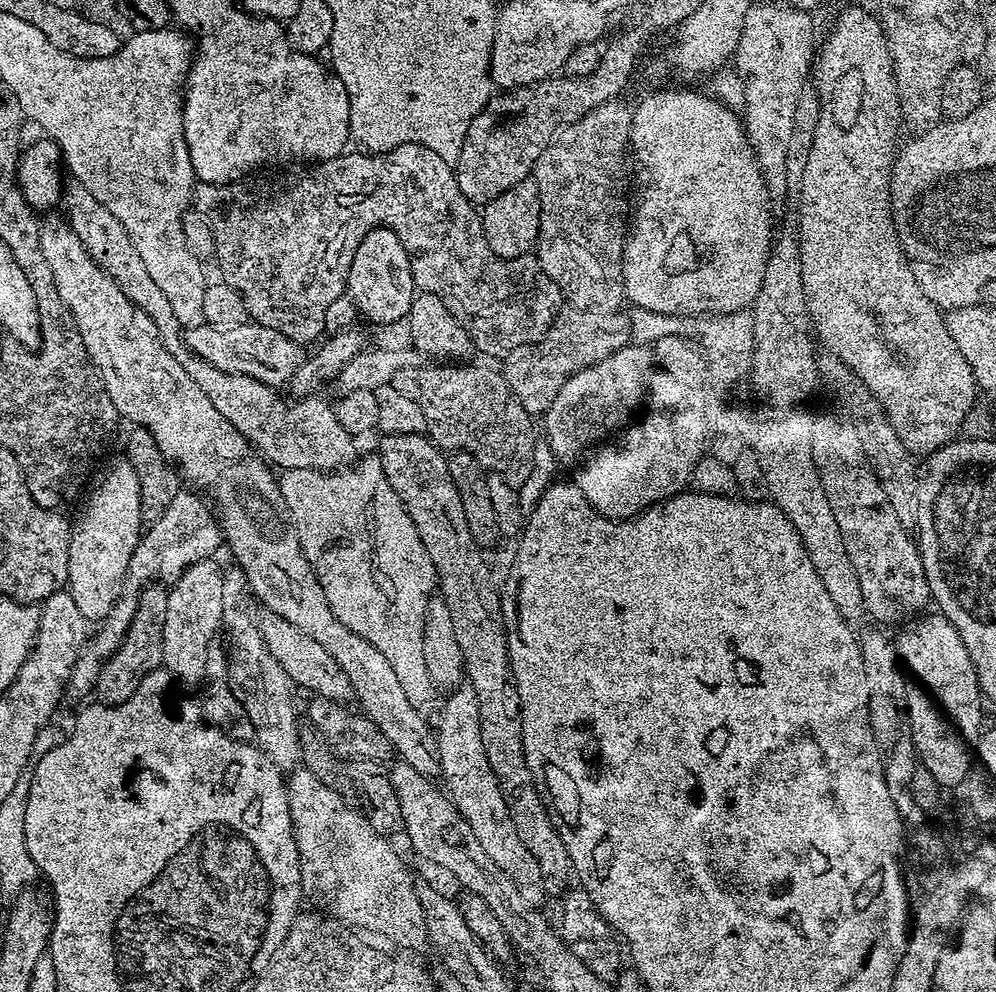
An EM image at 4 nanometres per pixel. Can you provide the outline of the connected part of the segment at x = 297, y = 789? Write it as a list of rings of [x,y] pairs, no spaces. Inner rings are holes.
[[[297,767],[291,775],[286,780],[288,805],[300,855],[300,890],[303,899],[307,903],[309,900],[313,909],[341,923],[374,930],[412,952],[427,949],[426,918],[422,914],[422,902],[418,902],[417,881],[412,880],[403,858],[388,845],[391,844],[389,837],[379,836],[365,822],[363,815],[352,809],[353,805],[349,801],[334,794],[334,790],[322,786],[322,782],[318,782],[318,778],[314,778],[314,774],[304,767]]]

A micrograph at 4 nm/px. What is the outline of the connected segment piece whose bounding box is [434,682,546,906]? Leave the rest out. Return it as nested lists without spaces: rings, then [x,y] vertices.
[[[461,683],[459,688],[447,695],[448,700],[440,712],[440,729],[436,728],[437,754],[440,755],[439,779],[444,780],[446,795],[460,812],[460,816],[470,826],[474,838],[478,838],[478,846],[486,850],[486,858],[514,882],[518,894],[533,906],[543,905],[546,899],[542,870],[538,870],[538,862],[534,862],[534,854],[522,846],[522,838],[518,838],[518,830],[514,830],[514,822],[510,822],[510,810],[506,810],[506,798],[502,798],[502,790],[496,781],[494,770],[490,770],[490,762],[486,758],[486,750],[482,746],[482,730],[480,729],[480,707],[471,684]]]

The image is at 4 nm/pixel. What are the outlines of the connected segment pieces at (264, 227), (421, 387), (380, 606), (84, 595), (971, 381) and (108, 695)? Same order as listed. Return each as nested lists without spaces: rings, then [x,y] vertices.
[[[421,144],[394,146],[385,152],[352,151],[348,150],[329,160],[321,160],[311,166],[301,167],[299,169],[301,172],[284,170],[281,171],[284,172],[281,176],[260,176],[264,174],[256,174],[251,178],[233,180],[231,184],[197,183],[194,189],[194,210],[198,214],[202,214],[202,218],[210,226],[210,234],[214,238],[214,246],[216,247],[214,260],[215,263],[220,263],[220,272],[224,275],[221,276],[223,283],[229,284],[240,295],[244,309],[248,312],[248,320],[251,323],[270,326],[270,330],[278,330],[278,334],[286,334],[286,338],[290,338],[294,343],[301,346],[308,346],[311,340],[317,339],[316,341],[319,341],[325,335],[326,309],[330,307],[330,302],[334,302],[334,298],[345,295],[348,287],[348,275],[350,274],[350,262],[354,262],[354,250],[358,250],[362,238],[366,238],[366,234],[370,234],[370,230],[388,228],[394,234],[398,234],[398,238],[410,258],[412,281],[416,284],[417,289],[420,292],[434,294],[438,298],[442,298],[442,302],[446,302],[446,310],[450,310],[450,314],[454,314],[454,318],[458,318],[458,322],[462,322],[466,334],[470,334],[473,349],[477,353],[485,352],[488,356],[508,358],[536,344],[548,333],[557,312],[562,307],[560,288],[552,281],[550,274],[546,274],[546,270],[542,270],[540,261],[536,259],[535,255],[529,254],[507,260],[498,254],[494,254],[494,250],[490,250],[490,246],[484,237],[484,222],[481,213],[478,211],[477,205],[472,204],[466,198],[466,194],[462,194],[462,190],[458,190],[453,165],[446,163],[442,158],[438,158],[438,154],[434,154],[434,150],[430,150]]]
[[[464,362],[459,366],[403,368],[394,374],[391,384],[422,408],[427,435],[441,450],[448,454],[469,452],[485,469],[507,473],[508,480],[520,484],[524,477],[529,476],[534,462],[538,432],[532,429],[533,417],[516,401],[516,395],[497,369],[495,372],[492,368],[479,368],[476,364],[468,363],[472,362]]]
[[[372,455],[362,460],[347,470],[335,472],[297,468],[281,471],[278,476],[280,493],[304,557],[315,568],[326,602],[330,610],[334,610],[338,622],[344,623],[384,654],[393,666],[406,698],[415,706],[423,706],[428,695],[434,692],[430,674],[426,674],[426,658],[422,650],[428,602],[438,588],[434,562],[430,562],[430,554],[426,554],[426,546],[422,546],[422,538],[418,538],[410,514],[406,514],[396,491],[388,485],[379,459]]]
[[[122,454],[112,457],[93,475],[92,483],[85,489],[77,503],[77,510],[72,514],[69,528],[70,562],[67,563],[67,592],[70,593],[80,614],[88,622],[99,622],[110,612],[121,592],[121,586],[127,572],[130,558],[142,535],[144,522],[140,506],[138,478],[127,457]]]
[[[864,8],[846,9],[837,18],[824,45],[821,48],[819,45],[814,80],[815,76],[814,91],[820,98],[820,113],[798,193],[802,286],[810,324],[815,339],[827,351],[842,358],[870,386],[870,394],[882,402],[890,426],[898,430],[902,446],[927,458],[959,433],[956,431],[960,423],[976,400],[978,385],[966,358],[962,358],[962,350],[958,350],[958,342],[950,338],[945,313],[922,294],[922,286],[914,278],[894,226],[890,182],[902,117],[894,66],[879,19]]]
[[[152,583],[144,587],[137,598],[137,610],[134,611],[134,618],[130,622],[130,630],[126,630],[126,638],[118,646],[116,653],[107,660],[98,674],[98,682],[94,689],[94,696],[99,703],[106,705],[121,704],[138,690],[142,678],[146,674],[157,671],[162,664],[162,630],[166,626],[166,606],[169,589],[163,583]]]

